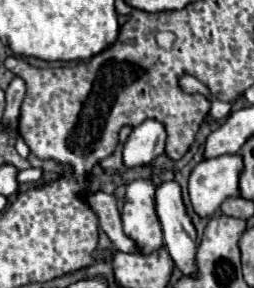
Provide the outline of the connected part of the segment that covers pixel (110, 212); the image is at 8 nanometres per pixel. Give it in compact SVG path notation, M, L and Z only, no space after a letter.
M95 193L95 195L91 195L89 203L91 203L93 211L97 213L99 227L109 235L109 239L113 241L113 245L119 251L123 251L123 253L139 253L141 251L141 247L123 233L121 215L119 215L119 209L117 209L115 195Z

